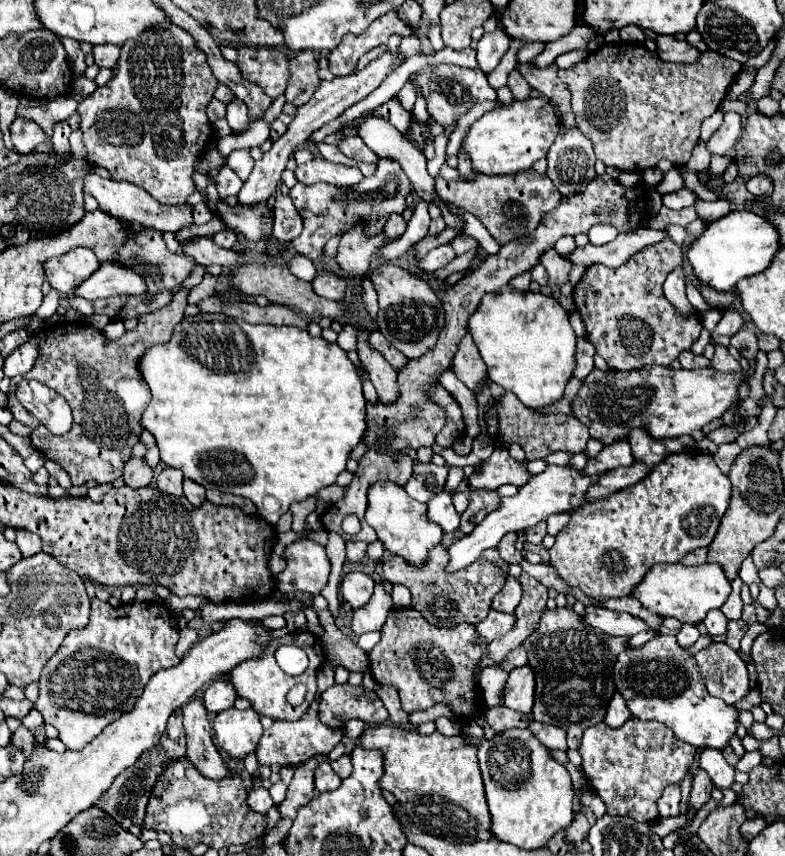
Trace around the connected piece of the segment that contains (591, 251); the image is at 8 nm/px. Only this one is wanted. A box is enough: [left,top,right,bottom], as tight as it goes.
[567,228,667,268]

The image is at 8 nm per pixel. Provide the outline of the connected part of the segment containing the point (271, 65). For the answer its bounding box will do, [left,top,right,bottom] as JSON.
[237,48,289,98]

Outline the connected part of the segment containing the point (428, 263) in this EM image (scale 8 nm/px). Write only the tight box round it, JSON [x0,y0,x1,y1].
[421,246,455,275]

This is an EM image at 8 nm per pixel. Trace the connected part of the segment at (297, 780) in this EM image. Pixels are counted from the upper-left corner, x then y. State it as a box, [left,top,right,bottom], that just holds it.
[279,754,327,818]

